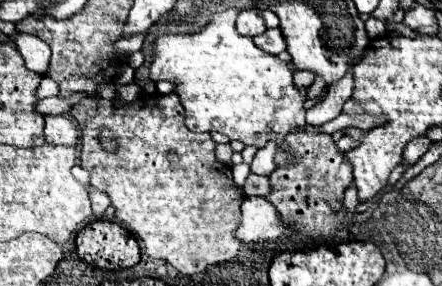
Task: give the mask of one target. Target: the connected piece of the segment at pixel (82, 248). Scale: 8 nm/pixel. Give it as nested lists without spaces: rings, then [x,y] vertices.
[[[95,220],[79,232],[77,254],[101,270],[123,270],[139,262],[137,240],[125,228],[107,220]]]

